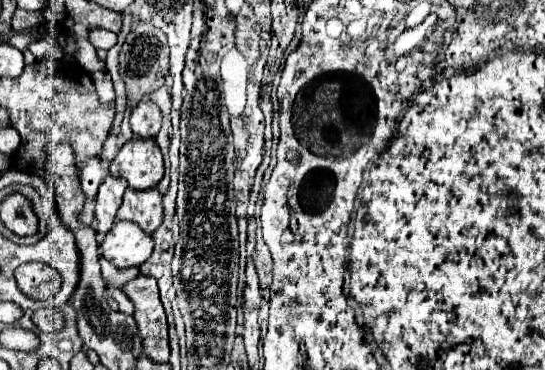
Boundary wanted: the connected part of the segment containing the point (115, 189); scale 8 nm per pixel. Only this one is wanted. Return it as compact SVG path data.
M108 176L106 182L98 188L96 194L96 232L100 236L104 236L112 224L114 224L114 214L118 210L118 206L122 204L122 194L126 190L126 182L122 182L120 178L112 178Z

